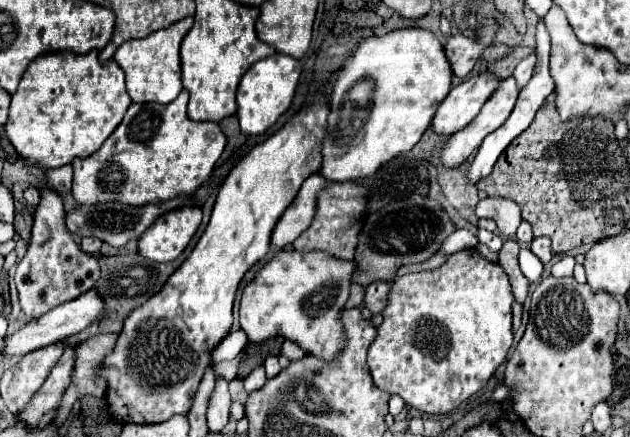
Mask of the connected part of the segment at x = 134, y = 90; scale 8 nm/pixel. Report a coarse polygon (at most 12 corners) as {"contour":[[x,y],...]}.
{"contour":[[193,17],[117,47],[133,103],[181,93],[179,45]]}

